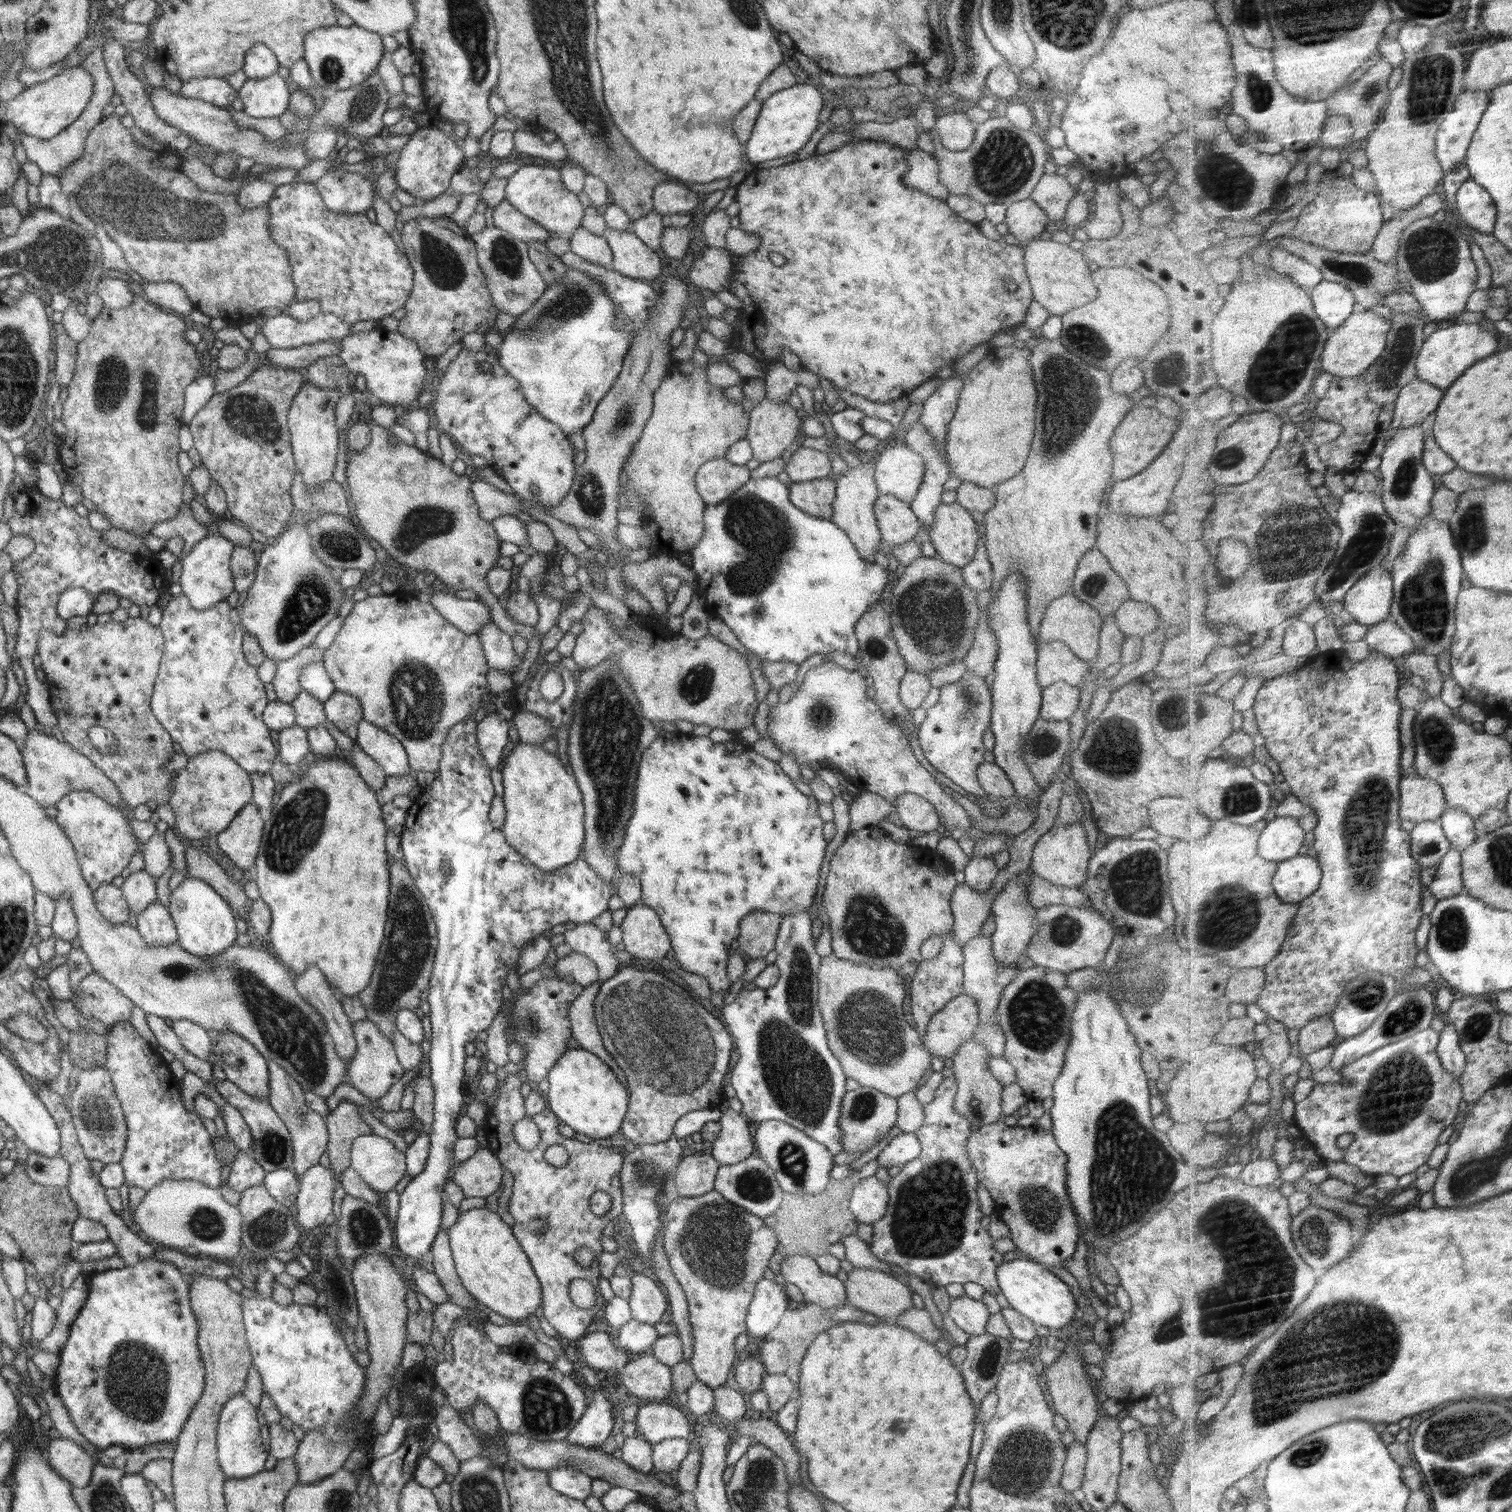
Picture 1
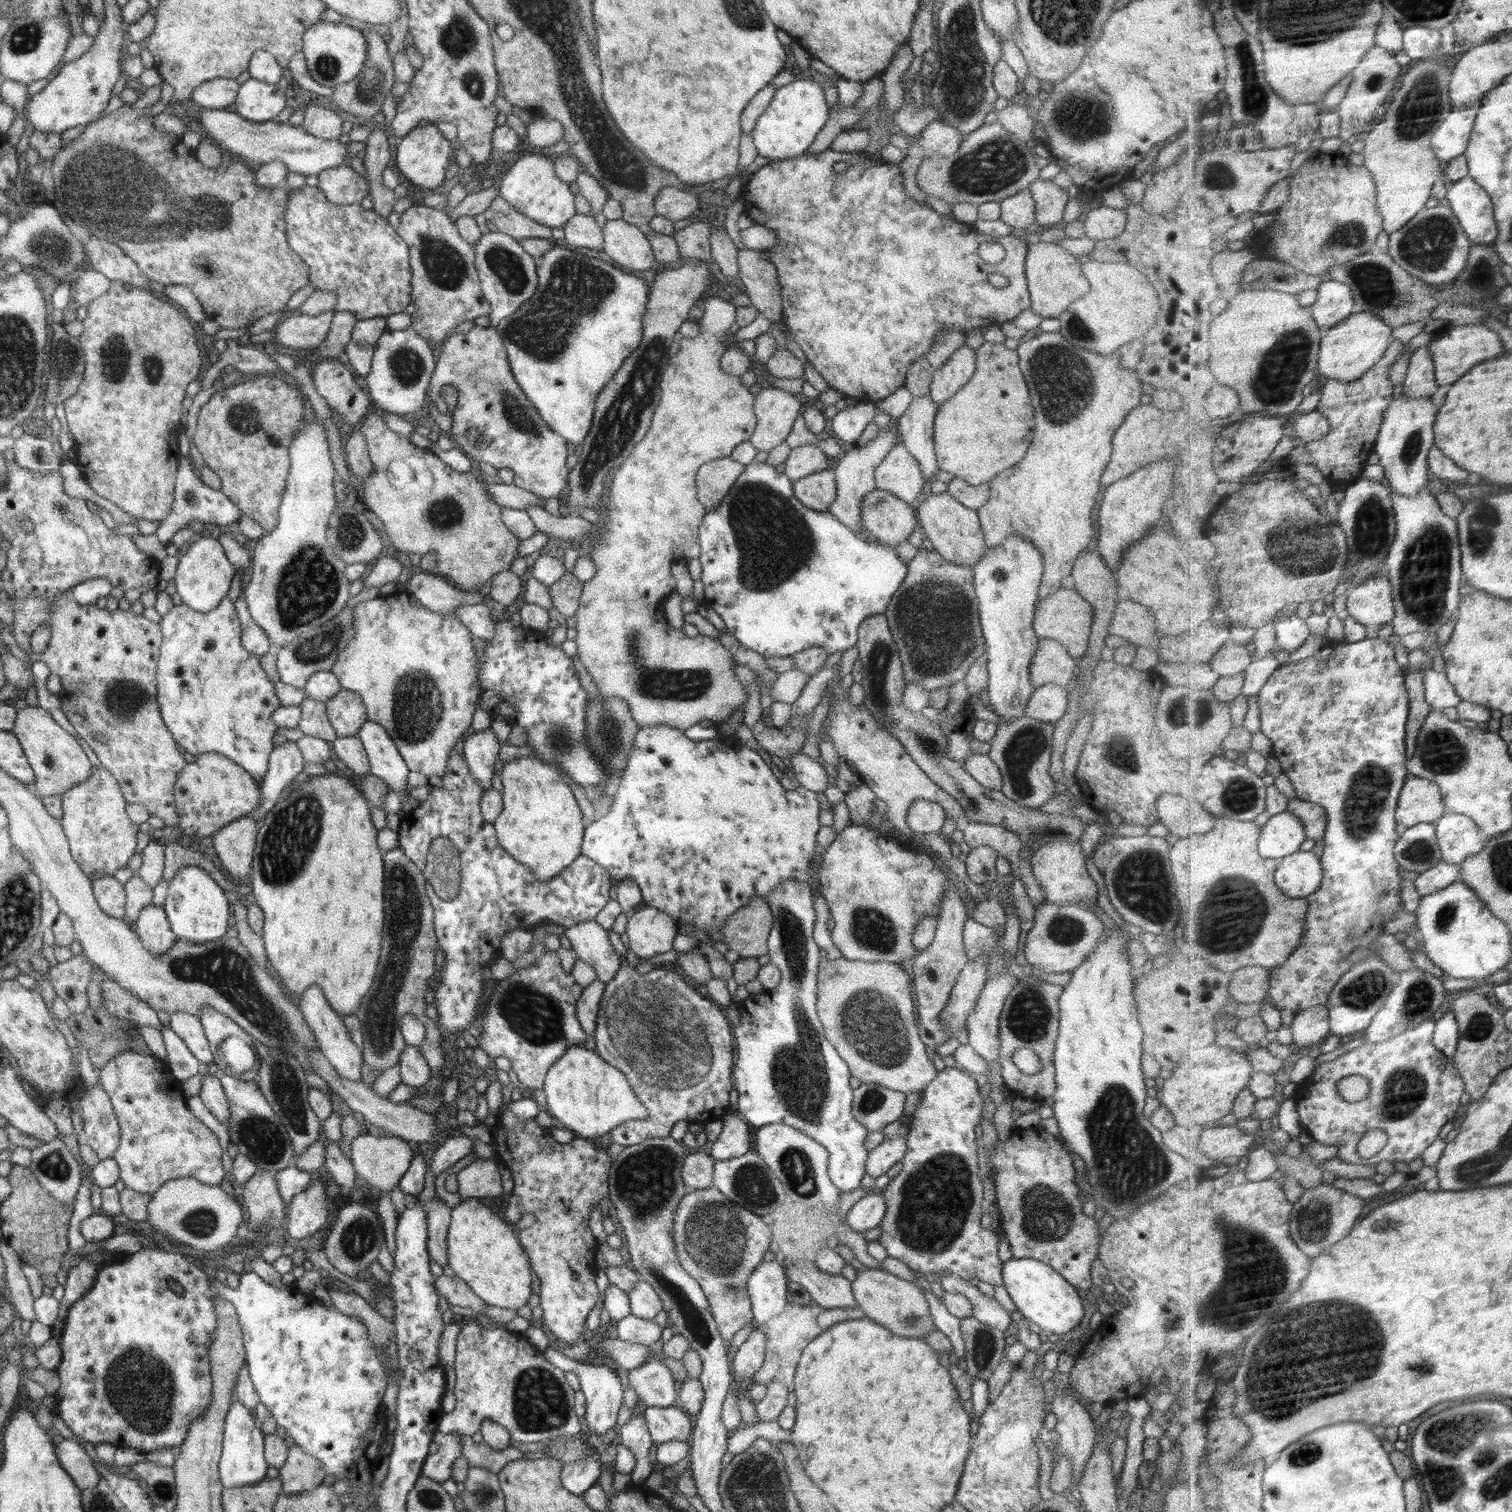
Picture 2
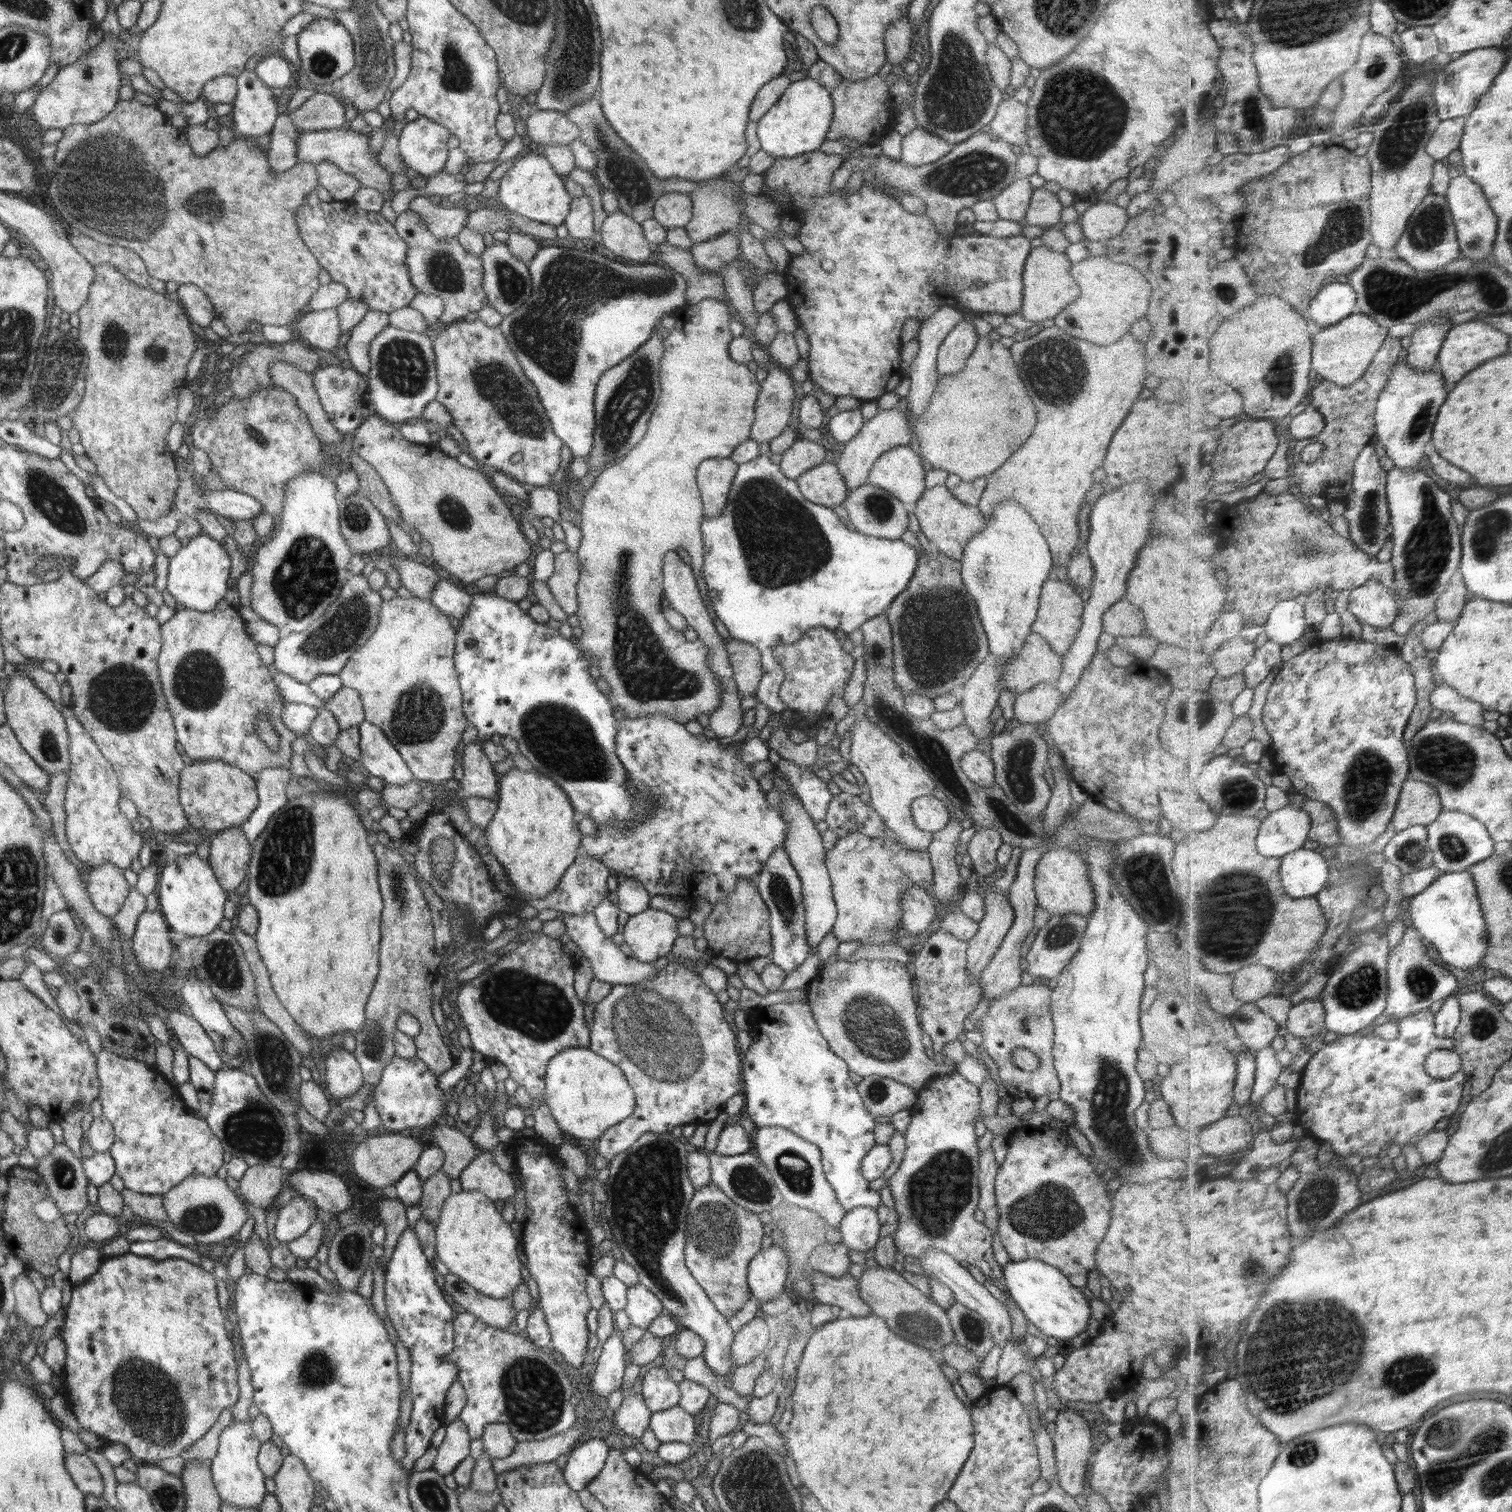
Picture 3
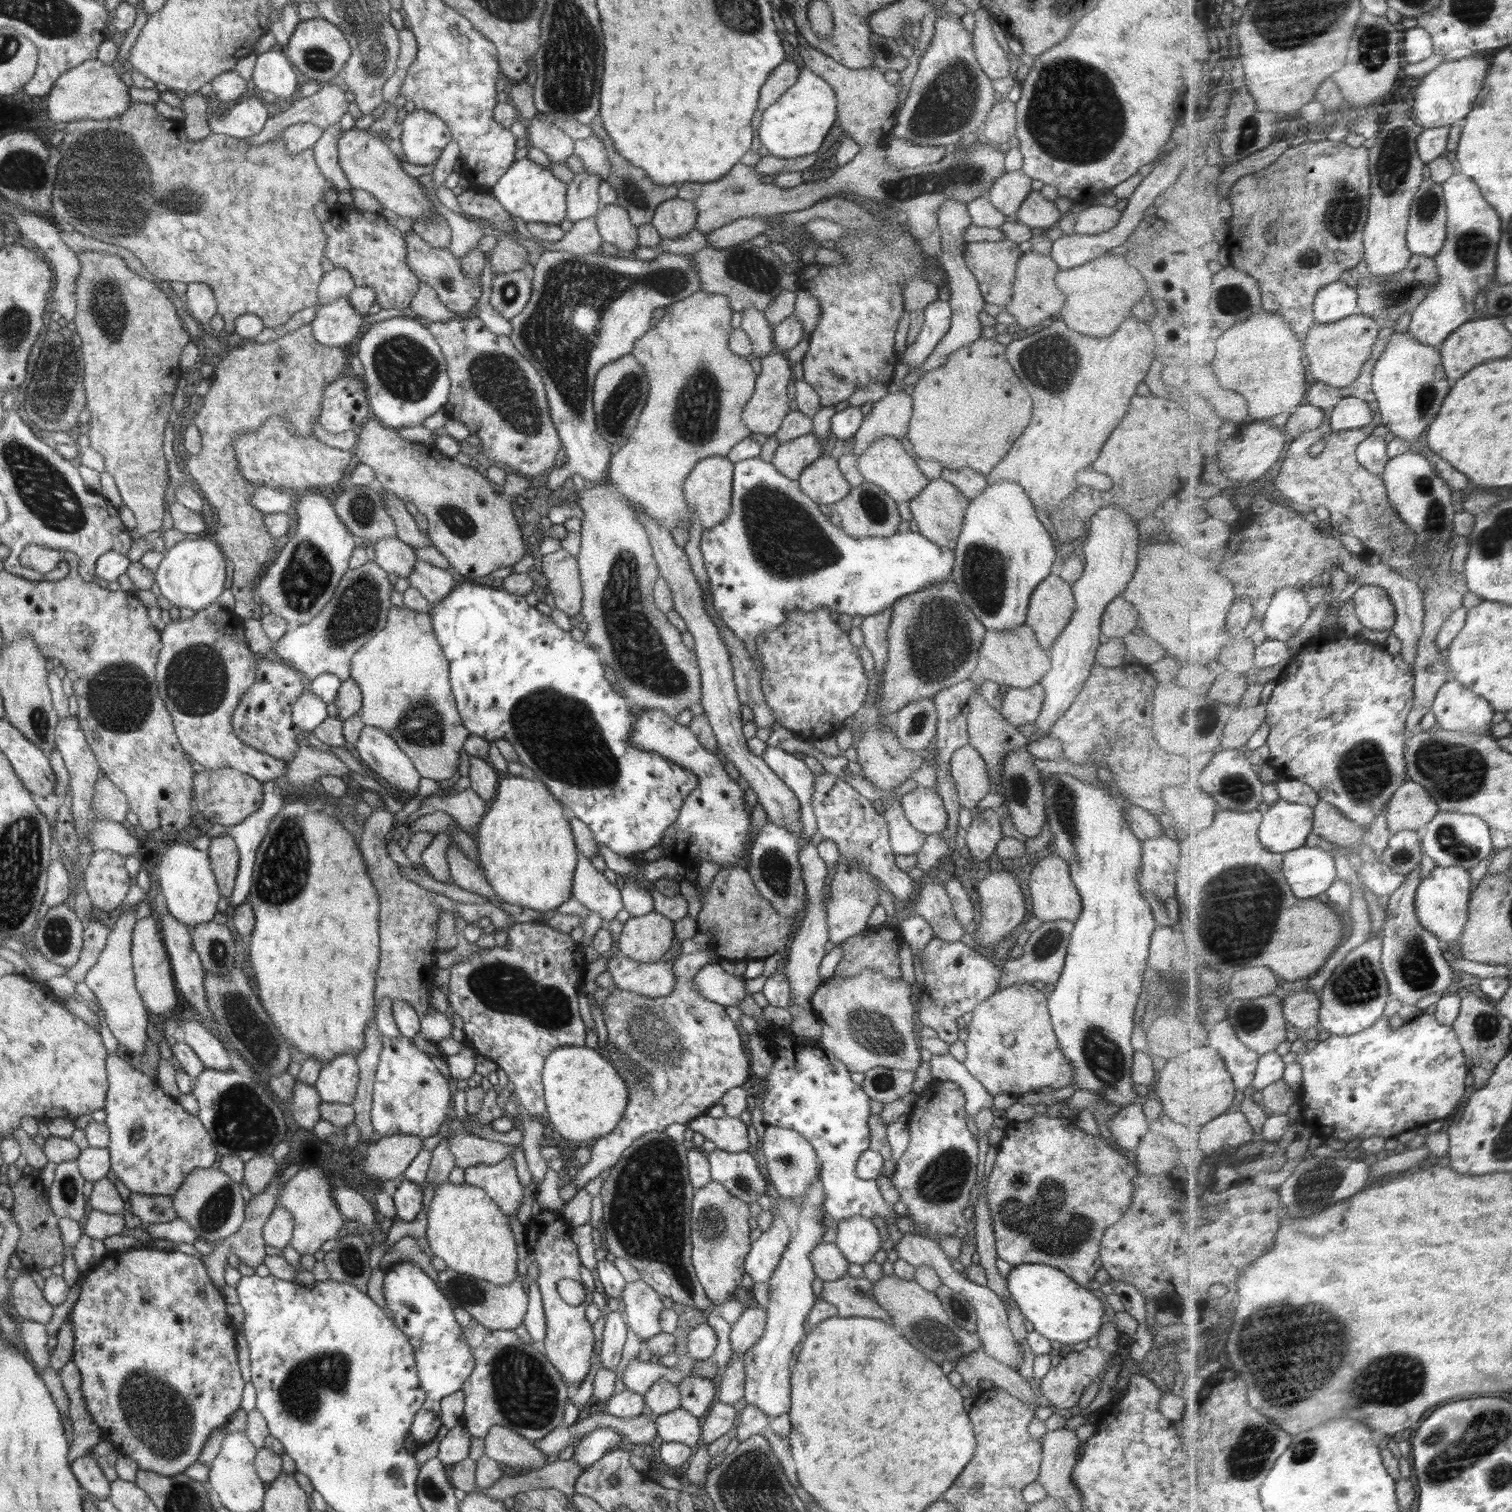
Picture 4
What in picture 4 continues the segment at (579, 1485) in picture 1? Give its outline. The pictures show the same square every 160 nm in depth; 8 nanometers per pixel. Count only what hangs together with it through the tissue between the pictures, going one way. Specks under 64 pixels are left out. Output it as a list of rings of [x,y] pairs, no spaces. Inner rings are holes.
[[[598,1428],[582,1438],[579,1444],[574,1445],[574,1455],[571,1457],[580,1466],[582,1471],[598,1462],[608,1451],[626,1444],[625,1436],[620,1436],[608,1428]]]

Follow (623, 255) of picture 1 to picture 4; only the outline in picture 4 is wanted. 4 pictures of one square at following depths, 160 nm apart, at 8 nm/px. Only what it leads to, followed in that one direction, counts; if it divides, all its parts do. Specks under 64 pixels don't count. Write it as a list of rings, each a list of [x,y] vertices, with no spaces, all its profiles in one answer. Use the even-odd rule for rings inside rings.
[[[616,203],[601,205],[595,224],[602,240],[618,248],[622,254],[630,255],[640,246],[637,228],[631,223],[628,211]]]

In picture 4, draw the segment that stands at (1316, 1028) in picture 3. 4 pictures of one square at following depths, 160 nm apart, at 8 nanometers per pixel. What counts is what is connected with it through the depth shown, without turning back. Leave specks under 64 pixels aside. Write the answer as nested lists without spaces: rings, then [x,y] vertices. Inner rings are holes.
[[[1292,992],[1284,1000],[1284,1012],[1290,1025],[1308,1030],[1321,1028],[1323,1002],[1316,992]]]

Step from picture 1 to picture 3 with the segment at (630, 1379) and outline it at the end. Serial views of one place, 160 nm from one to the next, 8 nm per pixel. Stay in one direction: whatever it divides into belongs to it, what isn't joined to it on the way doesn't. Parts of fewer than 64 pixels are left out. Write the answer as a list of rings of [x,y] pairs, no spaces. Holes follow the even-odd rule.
[[[662,1366],[653,1367],[642,1380],[642,1397],[650,1412],[660,1412],[679,1405],[681,1392],[679,1384],[671,1379]]]

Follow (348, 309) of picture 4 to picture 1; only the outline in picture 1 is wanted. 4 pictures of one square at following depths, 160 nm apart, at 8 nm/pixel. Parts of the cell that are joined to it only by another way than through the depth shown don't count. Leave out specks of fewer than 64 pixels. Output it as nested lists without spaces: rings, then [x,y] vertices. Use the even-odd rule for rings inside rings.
[[[320,312],[308,322],[300,322],[284,314],[269,317],[261,325],[259,332],[274,348],[292,348],[314,345],[331,338],[343,339],[351,334],[351,328],[350,323],[344,322],[335,314]]]

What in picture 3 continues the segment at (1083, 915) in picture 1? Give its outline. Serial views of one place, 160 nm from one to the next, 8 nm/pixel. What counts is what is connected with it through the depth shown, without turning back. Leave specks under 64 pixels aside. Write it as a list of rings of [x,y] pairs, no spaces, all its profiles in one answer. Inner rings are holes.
[[[1068,913],[1051,916],[1046,925],[1037,930],[1037,936],[1027,954],[1026,972],[1038,981],[1056,979],[1057,976],[1060,976],[1062,970],[1070,964],[1072,957],[1078,952],[1080,939],[1086,931],[1086,925],[1088,925],[1087,919],[1078,916],[1078,914]]]

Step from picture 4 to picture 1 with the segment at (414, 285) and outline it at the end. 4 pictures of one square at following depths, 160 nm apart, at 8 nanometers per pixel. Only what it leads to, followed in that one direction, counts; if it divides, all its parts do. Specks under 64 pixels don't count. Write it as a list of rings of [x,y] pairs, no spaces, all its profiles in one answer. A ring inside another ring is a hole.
[[[300,182],[284,184],[274,189],[272,198],[267,202],[266,207],[269,212],[269,229],[272,240],[280,245],[289,256],[290,266],[292,269],[292,280],[294,286],[297,288],[295,298],[299,301],[317,300],[320,305],[321,312],[332,313],[341,318],[344,322],[351,325],[357,322],[364,322],[366,320],[381,320],[384,317],[391,316],[394,310],[398,310],[405,305],[409,294],[413,289],[413,268],[411,267],[407,255],[402,255],[399,251],[396,242],[390,237],[390,233],[386,232],[382,226],[377,222],[372,223],[365,213],[362,214],[344,214],[336,213],[328,210],[322,197],[318,194],[317,186],[314,183]]]

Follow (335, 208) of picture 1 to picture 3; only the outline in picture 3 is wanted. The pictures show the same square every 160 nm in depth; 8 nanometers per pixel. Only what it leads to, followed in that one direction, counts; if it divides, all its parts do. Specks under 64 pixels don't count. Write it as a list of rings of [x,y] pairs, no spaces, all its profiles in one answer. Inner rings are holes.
[[[323,160],[316,166],[319,184],[324,186],[334,201],[352,201],[355,192],[361,187],[359,182],[340,170],[330,160]]]

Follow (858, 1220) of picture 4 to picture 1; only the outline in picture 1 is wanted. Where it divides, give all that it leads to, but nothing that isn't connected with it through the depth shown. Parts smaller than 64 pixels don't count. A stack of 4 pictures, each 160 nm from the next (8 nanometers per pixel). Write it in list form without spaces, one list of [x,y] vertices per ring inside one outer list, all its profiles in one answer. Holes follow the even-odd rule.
[[[876,1175],[856,1179],[851,1188],[849,1210],[854,1214],[855,1220],[873,1223],[884,1216],[889,1203],[889,1192],[887,1186]]]

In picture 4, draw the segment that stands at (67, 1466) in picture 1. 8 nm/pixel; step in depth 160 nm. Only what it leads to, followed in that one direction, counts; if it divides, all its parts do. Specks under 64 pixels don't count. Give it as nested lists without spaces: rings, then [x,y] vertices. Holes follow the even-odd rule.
[[[84,1455],[71,1462],[71,1472],[92,1499],[101,1501],[109,1498],[111,1482],[108,1482],[102,1470],[92,1456]]]

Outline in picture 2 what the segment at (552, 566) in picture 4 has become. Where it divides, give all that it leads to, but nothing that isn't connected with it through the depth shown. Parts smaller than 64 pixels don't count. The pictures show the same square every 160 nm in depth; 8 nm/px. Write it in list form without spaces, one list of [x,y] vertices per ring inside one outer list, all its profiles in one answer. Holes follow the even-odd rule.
[[[567,570],[566,574],[558,582],[549,586],[553,608],[556,608],[566,619],[576,614],[577,608],[580,605],[583,583],[572,572]]]

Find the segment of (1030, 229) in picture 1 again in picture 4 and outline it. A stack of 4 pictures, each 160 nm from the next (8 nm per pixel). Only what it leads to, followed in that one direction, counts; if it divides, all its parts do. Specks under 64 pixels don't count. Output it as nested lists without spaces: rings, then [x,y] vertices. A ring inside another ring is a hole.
[[[1020,170],[1006,171],[991,186],[986,197],[1007,219],[1014,219],[1020,205],[1032,191],[1032,180]]]

